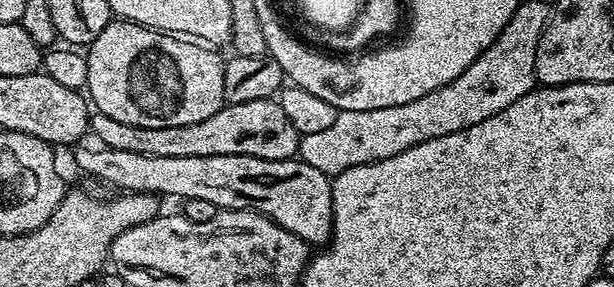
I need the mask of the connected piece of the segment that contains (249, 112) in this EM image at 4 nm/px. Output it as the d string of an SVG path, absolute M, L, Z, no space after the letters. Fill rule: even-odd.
M273 97L223 105L211 118L190 126L128 126L114 118L96 114L91 117L90 132L103 147L148 154L150 157L176 158L244 154L248 157L266 158L268 161L289 160L297 155L301 140L298 131L289 121L288 114L284 113L281 101Z

